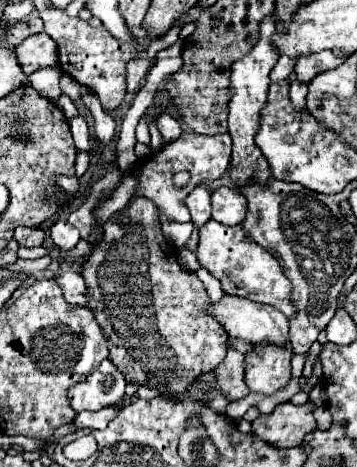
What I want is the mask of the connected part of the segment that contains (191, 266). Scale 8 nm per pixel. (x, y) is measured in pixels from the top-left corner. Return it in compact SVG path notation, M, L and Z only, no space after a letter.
M183 248L183 250L179 252L179 256L181 256L181 264L183 264L183 268L185 268L185 270L195 272L195 270L199 270L199 268L201 268L201 266L199 266L199 260L195 258L195 254L193 254L193 252L189 252L187 248Z

